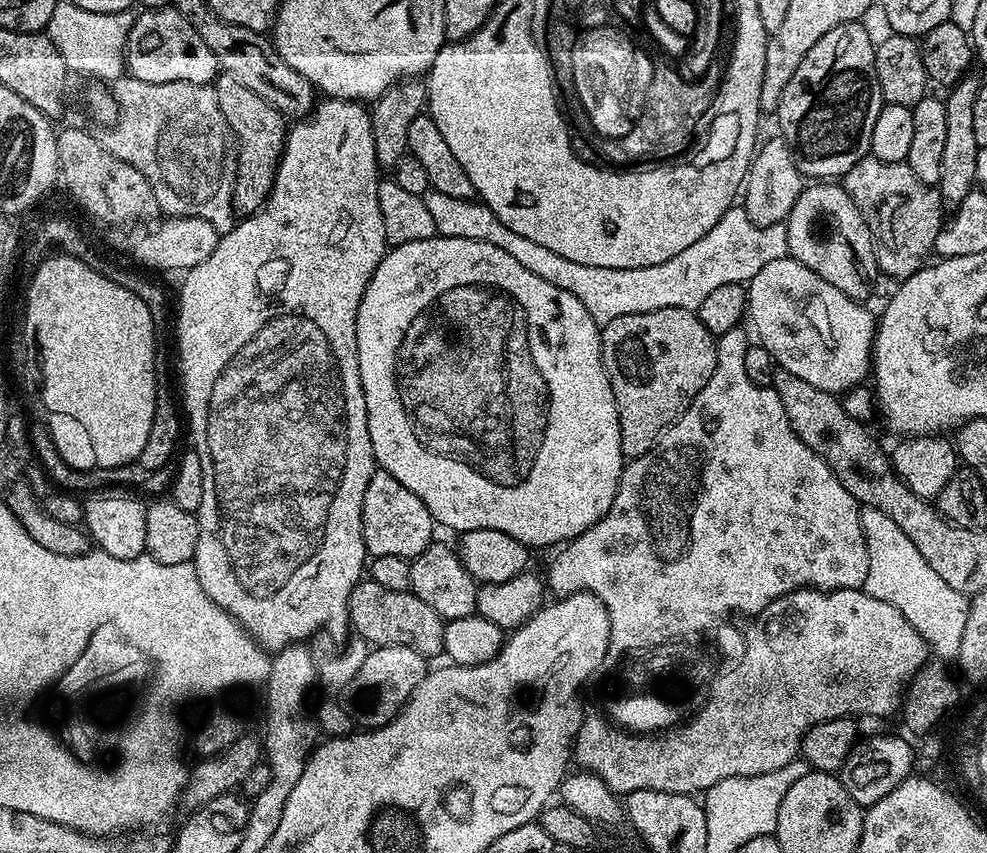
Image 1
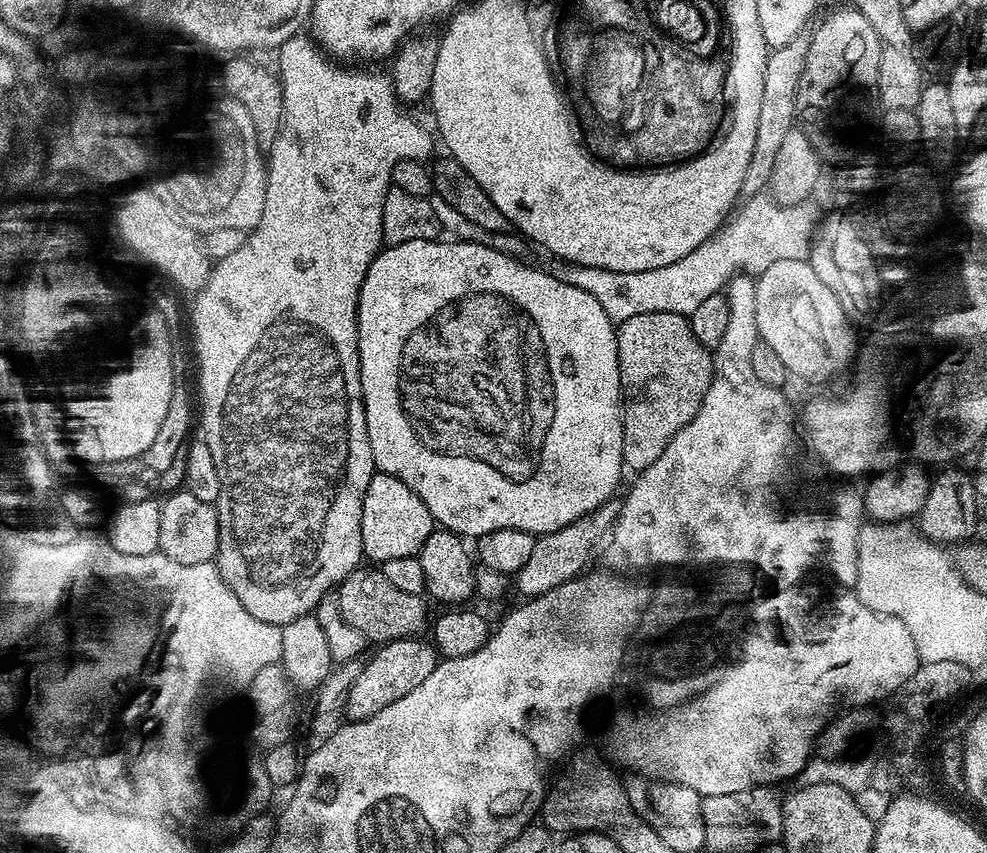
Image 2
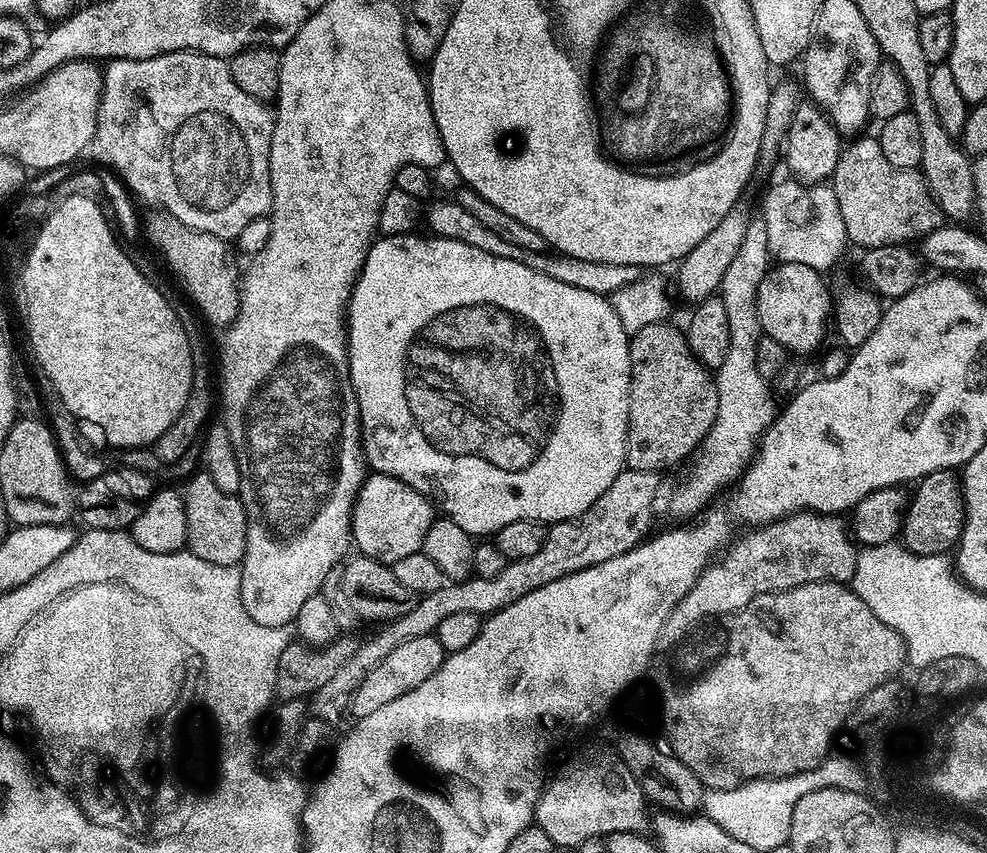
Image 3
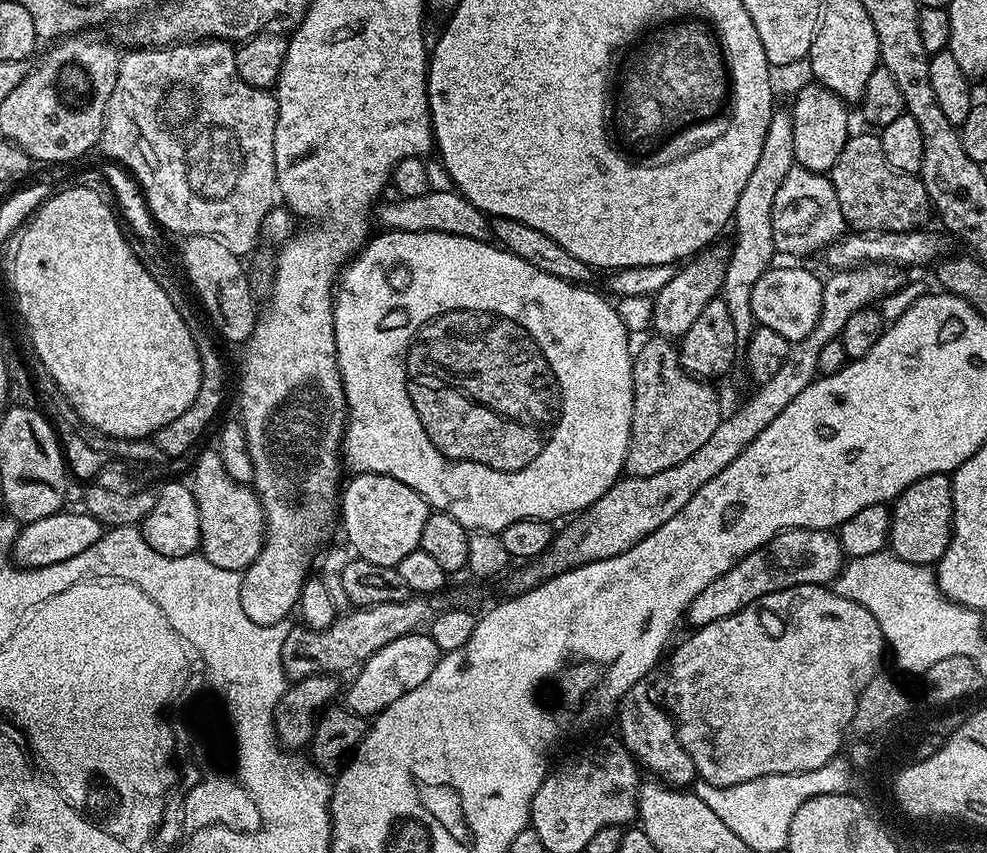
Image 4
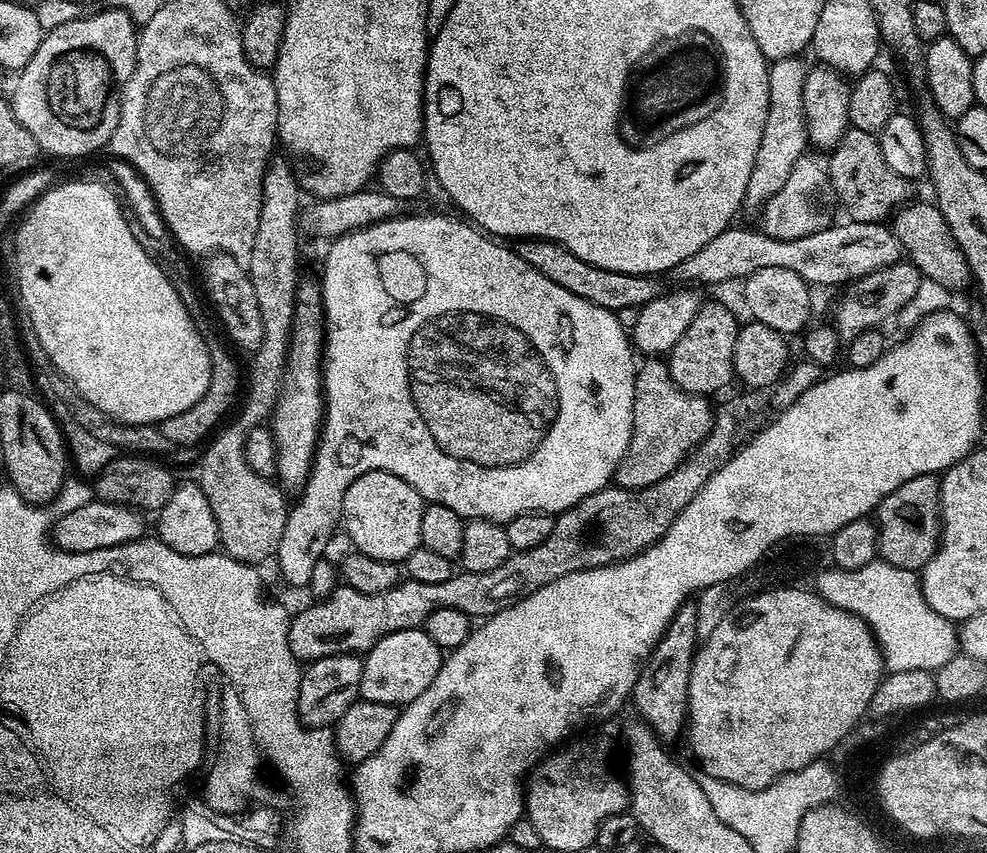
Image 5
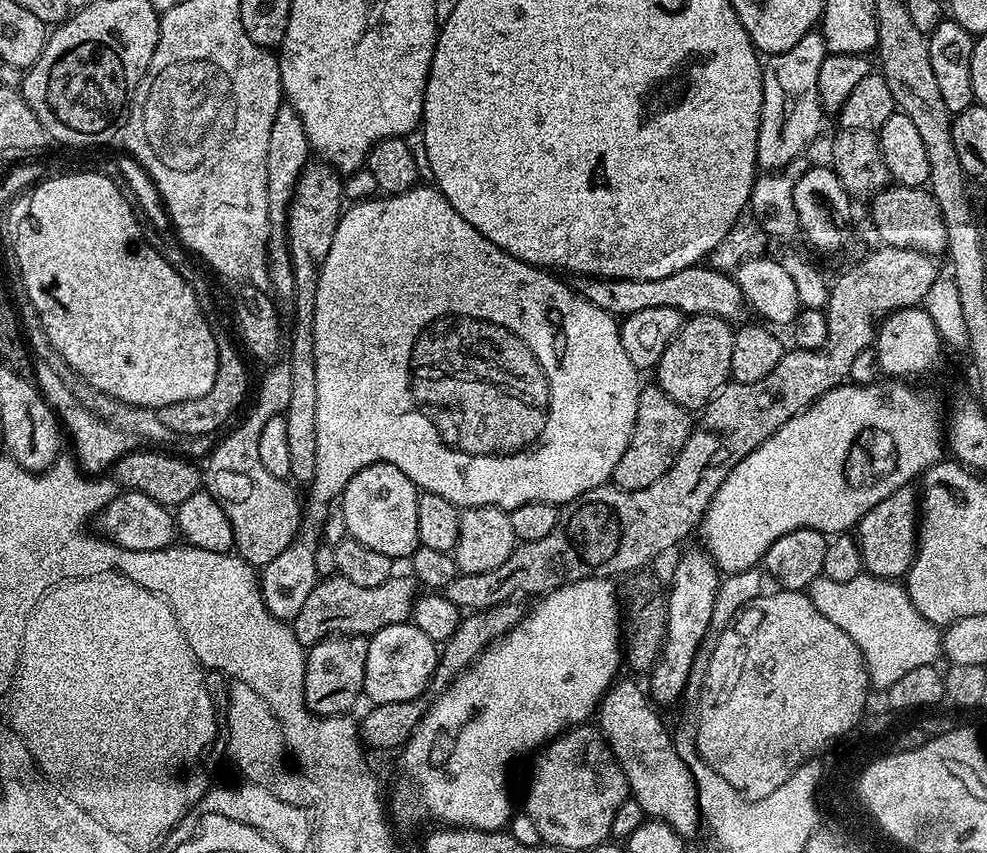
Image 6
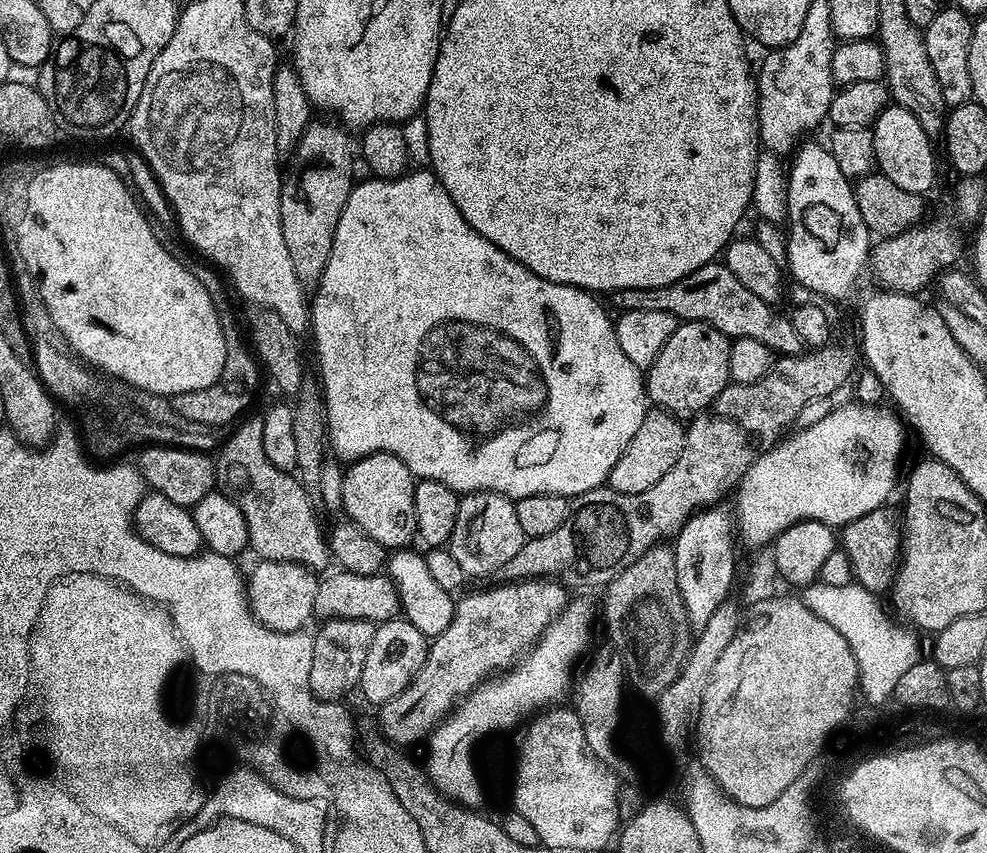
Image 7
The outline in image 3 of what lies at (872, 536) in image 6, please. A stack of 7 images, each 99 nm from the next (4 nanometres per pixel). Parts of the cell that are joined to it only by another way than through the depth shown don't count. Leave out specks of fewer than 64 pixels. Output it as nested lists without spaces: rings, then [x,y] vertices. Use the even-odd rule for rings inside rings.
[[[955,471],[932,472],[915,485],[904,513],[902,543],[919,556],[942,556],[960,543],[964,529],[964,485]]]

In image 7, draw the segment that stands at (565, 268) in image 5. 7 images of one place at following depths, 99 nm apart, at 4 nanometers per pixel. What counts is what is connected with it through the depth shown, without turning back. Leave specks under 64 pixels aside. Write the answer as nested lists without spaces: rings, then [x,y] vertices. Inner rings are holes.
[[[713,262],[686,274],[673,284],[657,288],[635,288],[615,293],[617,309],[630,310],[662,310],[666,314],[674,314],[677,321],[693,320],[706,322],[714,326],[714,330],[722,330],[730,338],[755,338],[757,342],[770,346],[774,354],[794,356],[805,351],[806,345],[794,334],[794,326],[787,315],[784,316],[773,305],[767,304],[758,294],[746,290],[734,274],[723,262]]]

